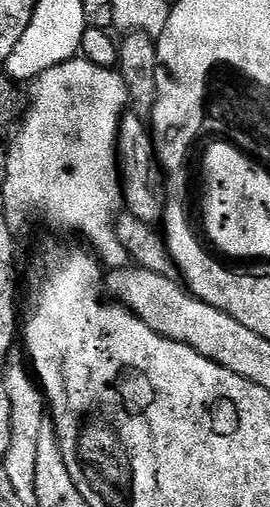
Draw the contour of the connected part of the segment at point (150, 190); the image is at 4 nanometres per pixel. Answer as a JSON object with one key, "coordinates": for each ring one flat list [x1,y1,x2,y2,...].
{"coordinates":[[126,111,117,127,117,171,121,182,121,202,126,213,135,215,140,222,152,226,162,223,167,193,161,189,162,169,157,159,150,125,136,116,136,111]]}

